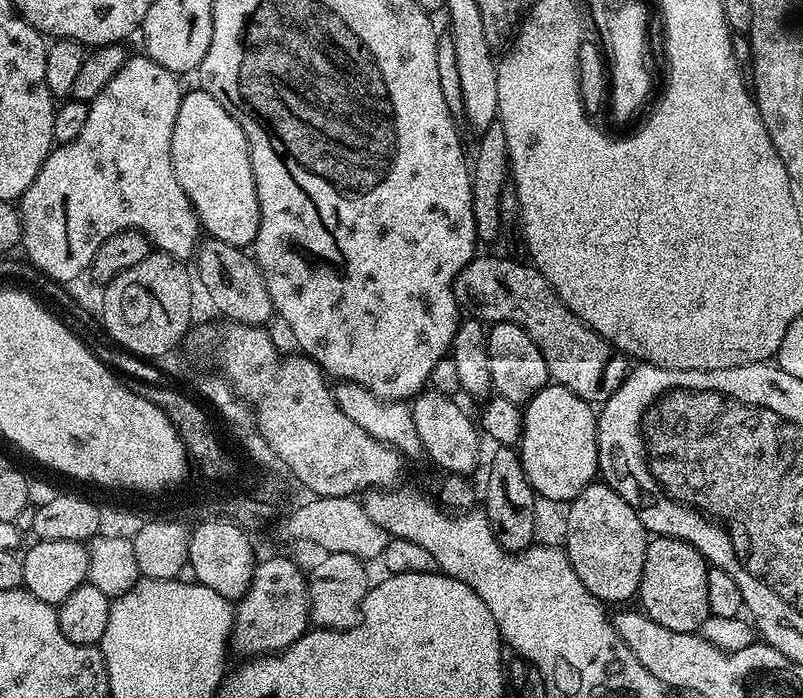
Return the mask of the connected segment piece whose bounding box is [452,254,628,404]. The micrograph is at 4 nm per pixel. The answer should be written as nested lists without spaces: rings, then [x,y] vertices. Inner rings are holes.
[[[480,254],[458,274],[452,292],[457,305],[475,319],[488,324],[514,324],[526,330],[542,351],[549,377],[588,403],[603,404],[627,376],[627,357],[586,326],[558,298],[535,265]]]

